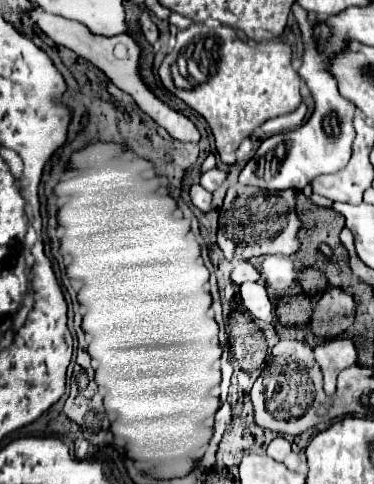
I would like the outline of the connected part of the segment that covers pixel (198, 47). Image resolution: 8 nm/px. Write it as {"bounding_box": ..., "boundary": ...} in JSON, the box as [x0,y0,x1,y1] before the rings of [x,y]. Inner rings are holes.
{"bounding_box":[158,23,302,165],"boundary":[[[192,23],[188,29],[178,31],[174,49],[164,57],[158,69],[160,81],[172,95],[182,99],[208,121],[216,139],[218,157],[226,165],[236,163],[234,151],[258,125],[272,117],[292,113],[302,101],[300,77],[290,65],[292,51],[282,41],[246,43],[238,39],[236,31],[226,25]],[[184,47],[192,49],[186,59],[186,87],[178,87],[172,77],[172,65],[176,65],[176,53],[180,53]]]}

